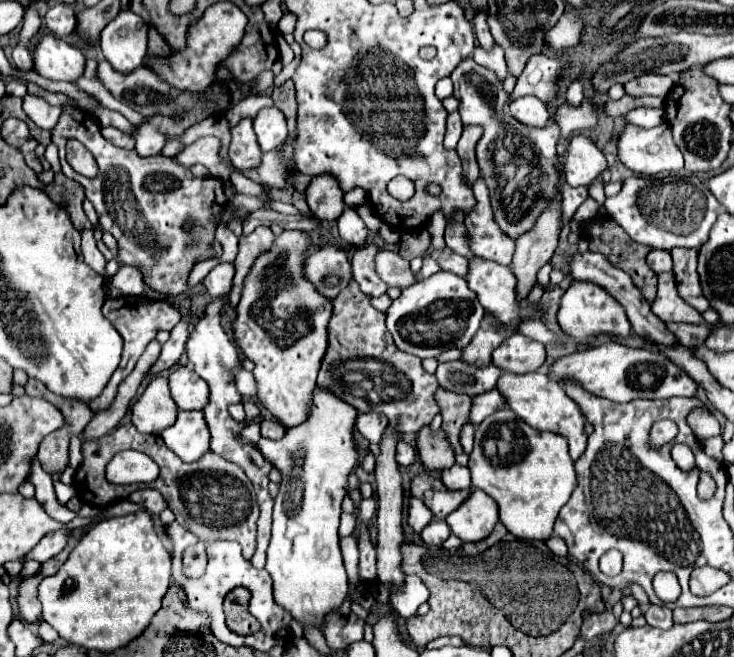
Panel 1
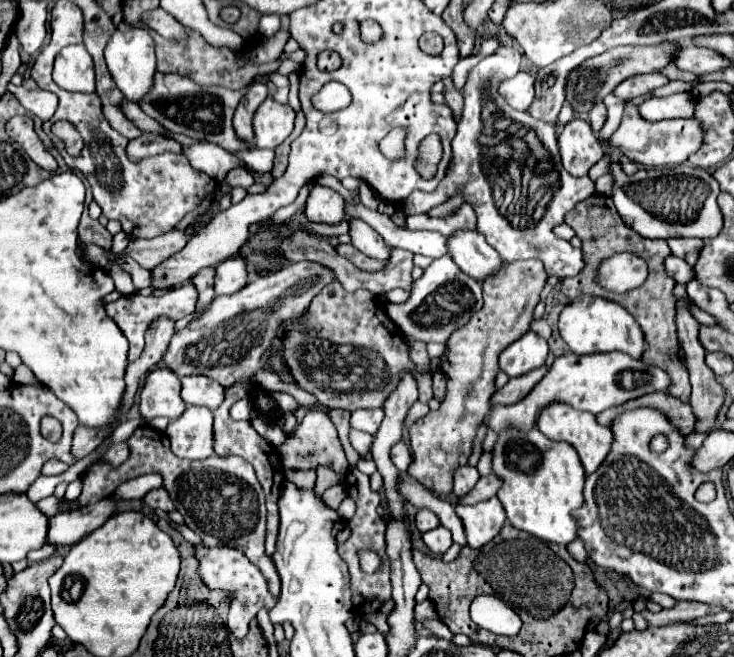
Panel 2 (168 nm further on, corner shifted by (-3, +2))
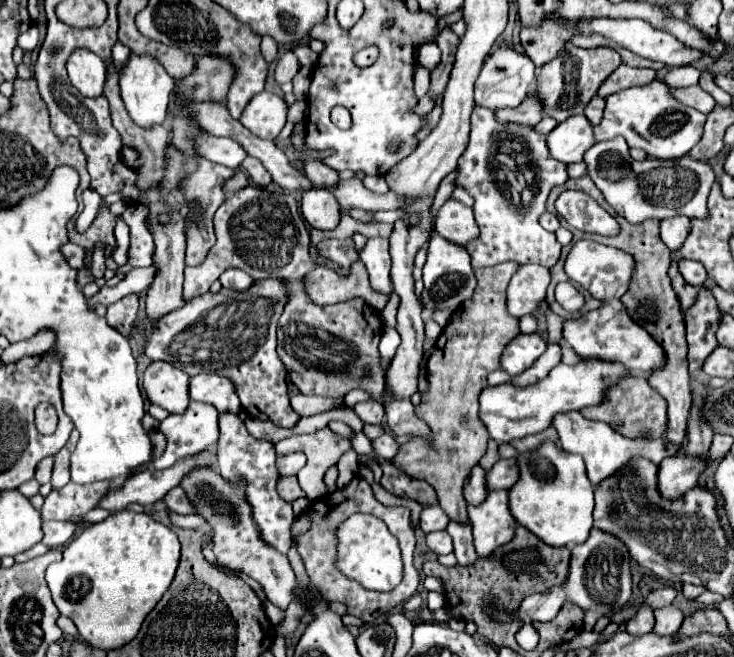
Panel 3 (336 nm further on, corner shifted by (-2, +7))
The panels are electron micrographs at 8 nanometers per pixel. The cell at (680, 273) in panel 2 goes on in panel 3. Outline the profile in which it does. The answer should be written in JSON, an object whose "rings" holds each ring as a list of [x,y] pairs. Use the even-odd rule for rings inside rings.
{"rings":[[[681,260],[679,264],[679,270],[683,274],[683,278],[691,284],[691,286],[703,286],[705,280],[707,280],[707,270],[701,262],[695,262],[695,260]]]}

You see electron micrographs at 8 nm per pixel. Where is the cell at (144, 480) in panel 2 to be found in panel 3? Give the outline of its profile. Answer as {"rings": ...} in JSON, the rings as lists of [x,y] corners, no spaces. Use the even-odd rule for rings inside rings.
{"rings":[[[191,402],[179,416],[169,414],[159,426],[167,438],[167,448],[163,452],[163,462],[155,462],[155,466],[169,468],[179,458],[195,456],[197,452],[211,448],[219,438],[217,416],[219,412],[211,404],[201,402]]]}

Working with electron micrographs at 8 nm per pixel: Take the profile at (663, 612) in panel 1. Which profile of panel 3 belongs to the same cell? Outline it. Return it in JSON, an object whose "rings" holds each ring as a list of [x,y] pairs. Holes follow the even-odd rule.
{"rings":[[[665,586],[665,588],[659,588],[659,590],[653,590],[649,596],[647,596],[647,604],[651,608],[661,608],[661,606],[667,606],[675,600],[677,596],[677,590],[673,586]]]}

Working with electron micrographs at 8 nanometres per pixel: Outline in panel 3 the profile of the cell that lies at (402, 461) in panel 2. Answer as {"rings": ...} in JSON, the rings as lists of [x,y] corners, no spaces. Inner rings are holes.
{"rings":[[[383,434],[375,440],[371,440],[371,446],[373,446],[373,452],[385,460],[391,460],[399,450],[399,446],[391,434]]]}

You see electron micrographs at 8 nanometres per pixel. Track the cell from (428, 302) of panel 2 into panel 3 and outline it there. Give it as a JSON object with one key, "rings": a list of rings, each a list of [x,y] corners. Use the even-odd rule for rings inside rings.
{"rings":[[[435,234],[429,240],[427,246],[427,262],[423,266],[423,280],[425,280],[425,290],[423,290],[423,304],[427,310],[441,310],[441,308],[459,308],[469,296],[473,296],[473,290],[477,286],[473,268],[471,268],[471,258],[465,248],[459,244],[453,244],[451,240]]]}

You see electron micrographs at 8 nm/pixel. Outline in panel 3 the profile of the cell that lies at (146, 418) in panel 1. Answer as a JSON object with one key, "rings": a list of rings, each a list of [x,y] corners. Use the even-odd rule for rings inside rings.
{"rings":[[[151,362],[143,376],[143,388],[147,392],[147,398],[153,404],[159,404],[161,408],[165,408],[171,414],[185,412],[185,408],[189,404],[189,374],[185,374],[183,370],[179,370],[177,366],[169,364],[169,362]]]}

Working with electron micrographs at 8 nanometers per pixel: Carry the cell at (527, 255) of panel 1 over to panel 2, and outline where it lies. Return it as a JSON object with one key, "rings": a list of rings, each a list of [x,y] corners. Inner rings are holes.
{"rings":[[[540,259],[506,263],[502,269],[502,277],[494,277],[494,281],[486,281],[486,285],[482,285],[484,307],[472,317],[470,325],[458,329],[458,333],[454,333],[454,337],[450,337],[450,341],[446,343],[446,363],[442,363],[442,371],[448,375],[446,399],[442,401],[438,411],[430,411],[408,429],[414,455],[408,473],[424,487],[442,495],[452,493],[454,469],[466,465],[476,427],[482,423],[484,415],[490,409],[488,401],[490,395],[496,391],[494,377],[498,373],[498,355],[512,341],[520,339],[528,331],[534,307],[540,301],[546,279],[548,273]],[[432,449],[440,449],[446,453],[446,461],[440,467],[430,459]]]}

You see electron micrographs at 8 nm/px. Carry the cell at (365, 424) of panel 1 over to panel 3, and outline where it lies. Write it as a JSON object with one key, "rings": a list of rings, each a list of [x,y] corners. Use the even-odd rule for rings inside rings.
{"rings":[[[367,400],[367,402],[359,402],[355,404],[355,414],[369,424],[381,424],[385,418],[383,412],[383,404],[379,400]]]}

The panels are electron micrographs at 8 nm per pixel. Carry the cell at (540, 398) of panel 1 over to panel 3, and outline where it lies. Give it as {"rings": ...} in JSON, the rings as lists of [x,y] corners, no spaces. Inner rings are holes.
{"rings":[[[565,412],[563,416],[555,416],[553,426],[557,428],[563,450],[583,456],[585,466],[587,466],[587,476],[593,486],[597,486],[605,478],[617,474],[633,458],[645,458],[645,460],[651,460],[653,464],[661,464],[663,458],[673,456],[675,452],[681,450],[681,448],[669,448],[669,442],[665,438],[647,442],[647,440],[629,440],[625,436],[617,436],[617,432],[613,432],[613,428],[609,428],[609,424],[585,420],[579,412]]]}

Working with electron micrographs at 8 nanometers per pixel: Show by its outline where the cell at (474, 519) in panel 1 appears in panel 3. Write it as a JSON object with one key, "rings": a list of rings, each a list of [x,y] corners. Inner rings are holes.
{"rings":[[[493,490],[485,504],[477,508],[469,506],[469,520],[475,548],[481,558],[491,556],[497,548],[513,540],[517,522],[509,510],[509,490]]]}

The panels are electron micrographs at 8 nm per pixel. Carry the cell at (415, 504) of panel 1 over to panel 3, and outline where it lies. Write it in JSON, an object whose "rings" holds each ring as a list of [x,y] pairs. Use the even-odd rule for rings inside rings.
{"rings":[[[435,504],[435,506],[431,506],[431,508],[425,508],[425,510],[421,512],[421,522],[419,522],[419,526],[421,526],[421,530],[423,530],[425,534],[437,532],[437,530],[445,530],[447,524],[449,524],[449,516],[443,512],[443,508],[441,508],[439,504]]]}

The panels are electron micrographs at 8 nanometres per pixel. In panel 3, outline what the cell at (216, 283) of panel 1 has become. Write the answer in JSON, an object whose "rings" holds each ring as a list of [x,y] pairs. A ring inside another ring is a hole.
{"rings":[[[227,270],[221,274],[221,284],[223,288],[229,288],[229,290],[249,290],[251,284],[253,284],[253,278],[241,270]]]}

